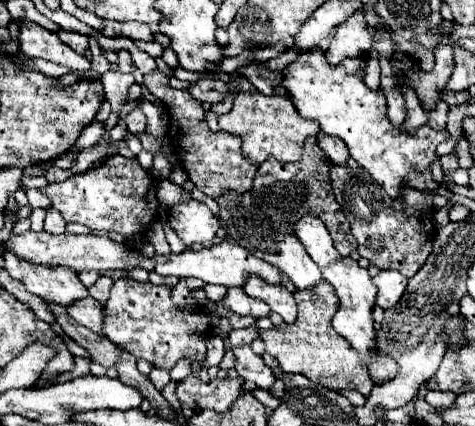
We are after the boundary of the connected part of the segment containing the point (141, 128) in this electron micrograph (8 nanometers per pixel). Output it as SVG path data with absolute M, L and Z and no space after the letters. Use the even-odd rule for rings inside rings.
M135 108L135 110L127 116L127 126L129 126L129 132L131 132L131 134L145 132L145 126L147 126L145 114L143 114L139 108Z

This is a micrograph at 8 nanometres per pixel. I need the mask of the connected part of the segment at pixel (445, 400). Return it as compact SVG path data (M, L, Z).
M427 392L427 394L425 394L425 402L433 404L433 406L443 406L443 408L447 408L447 406L451 406L451 404L455 402L455 394L451 394L451 392Z

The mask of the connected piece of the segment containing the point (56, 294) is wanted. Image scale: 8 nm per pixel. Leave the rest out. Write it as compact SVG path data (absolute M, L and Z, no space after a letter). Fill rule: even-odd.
M3 248L1 256L11 278L21 280L31 294L47 302L69 306L75 300L89 296L87 288L81 284L77 274L71 272L71 268L43 268L27 264L27 260L19 260L19 256L15 256L9 248Z

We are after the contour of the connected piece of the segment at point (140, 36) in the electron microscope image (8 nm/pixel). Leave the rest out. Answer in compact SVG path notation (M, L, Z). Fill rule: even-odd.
M127 22L127 24L117 24L123 36L135 38L135 40L145 40L145 42L153 42L153 34L149 30L149 26L145 24L137 24L137 22Z

